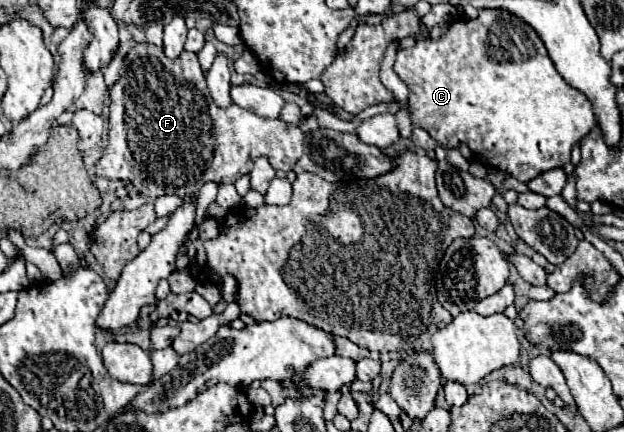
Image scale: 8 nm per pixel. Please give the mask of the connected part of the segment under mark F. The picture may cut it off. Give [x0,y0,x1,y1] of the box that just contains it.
[97,42,305,198]

